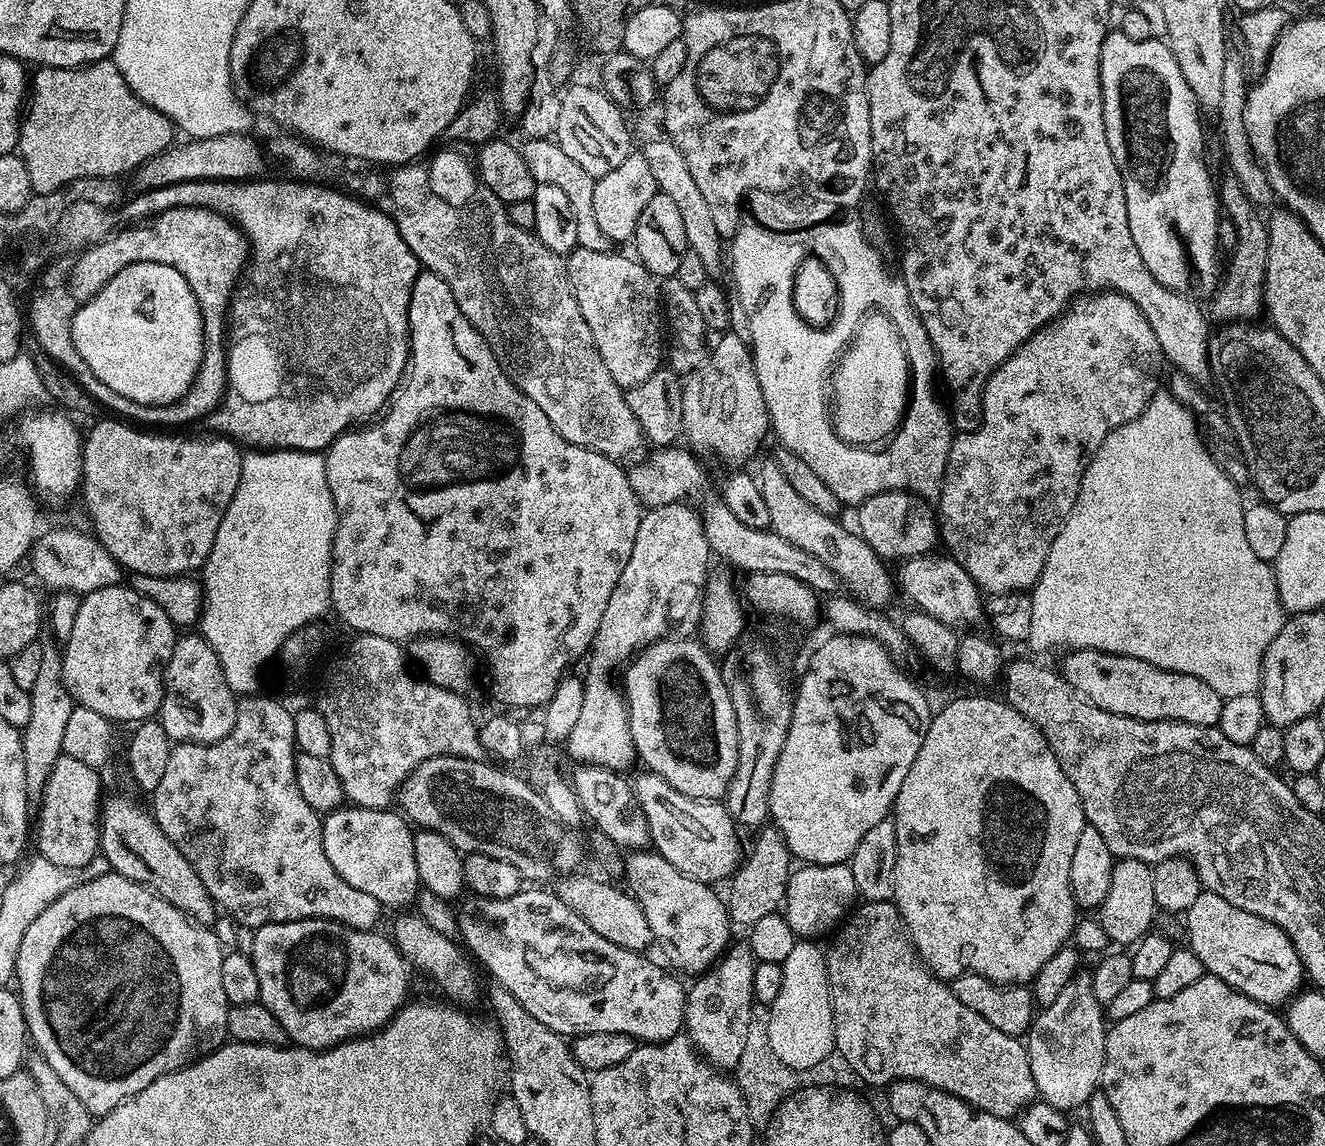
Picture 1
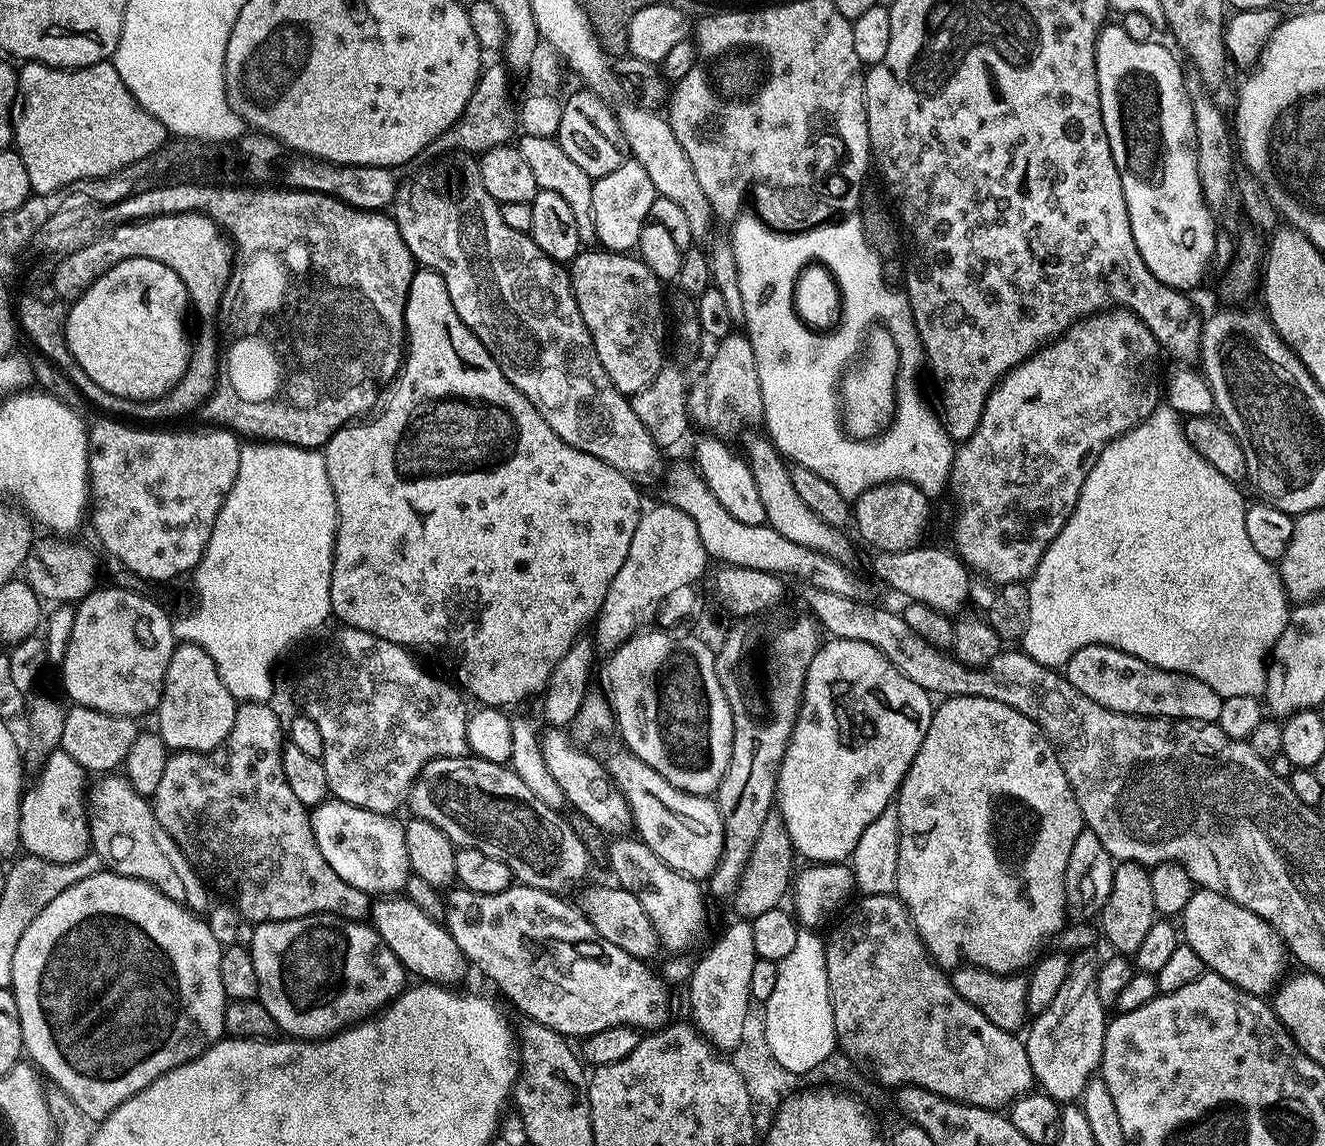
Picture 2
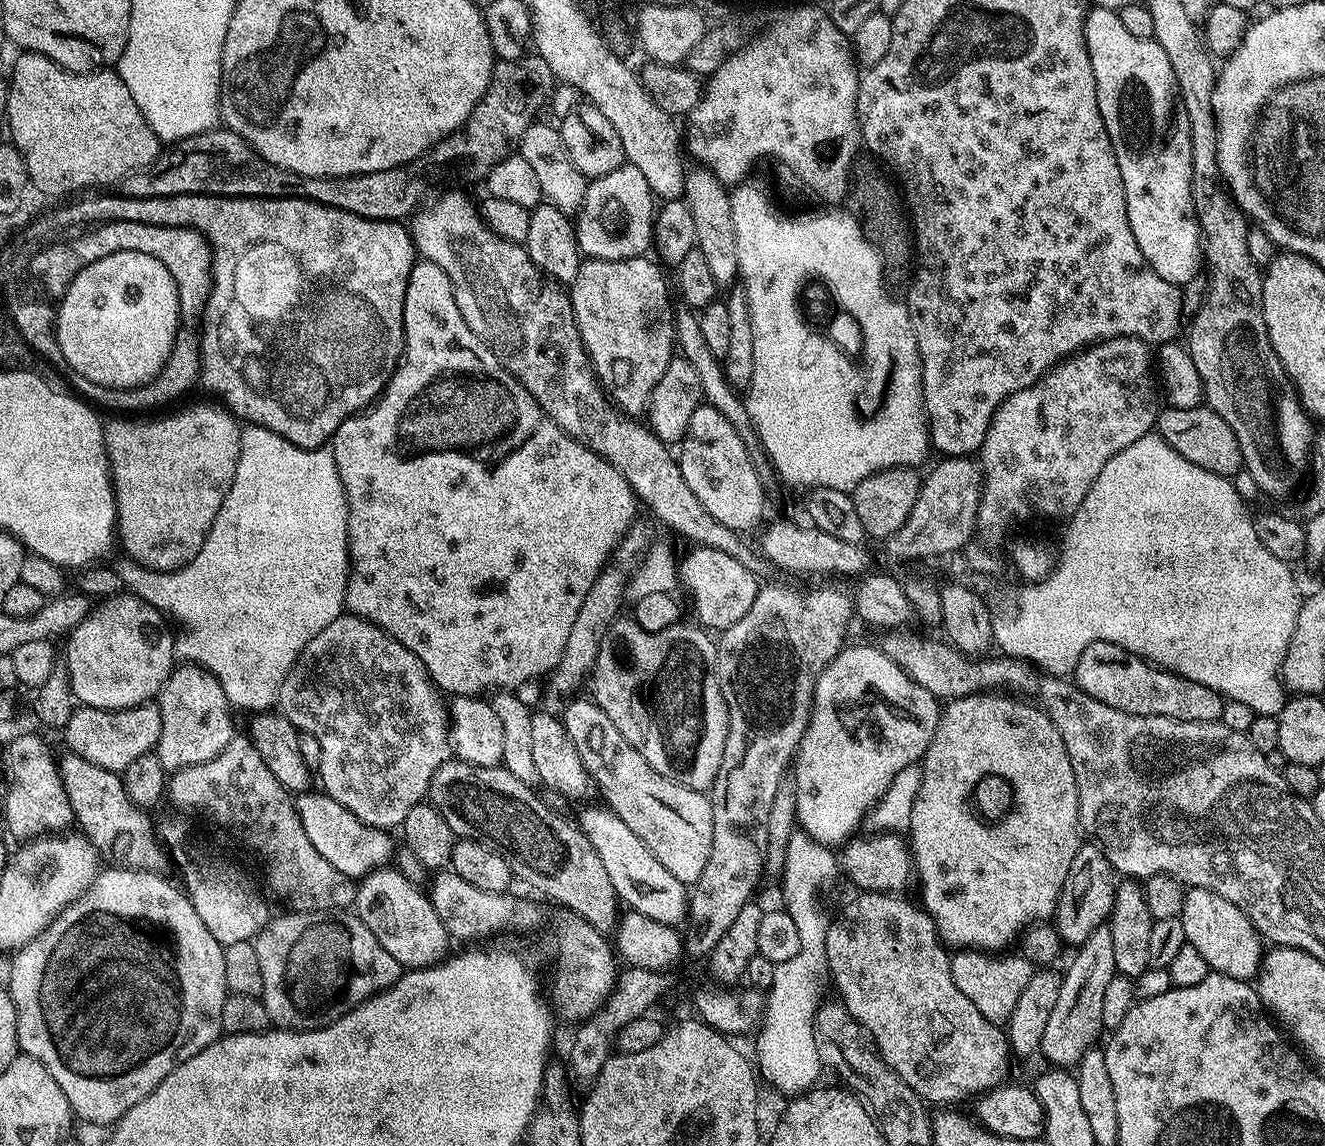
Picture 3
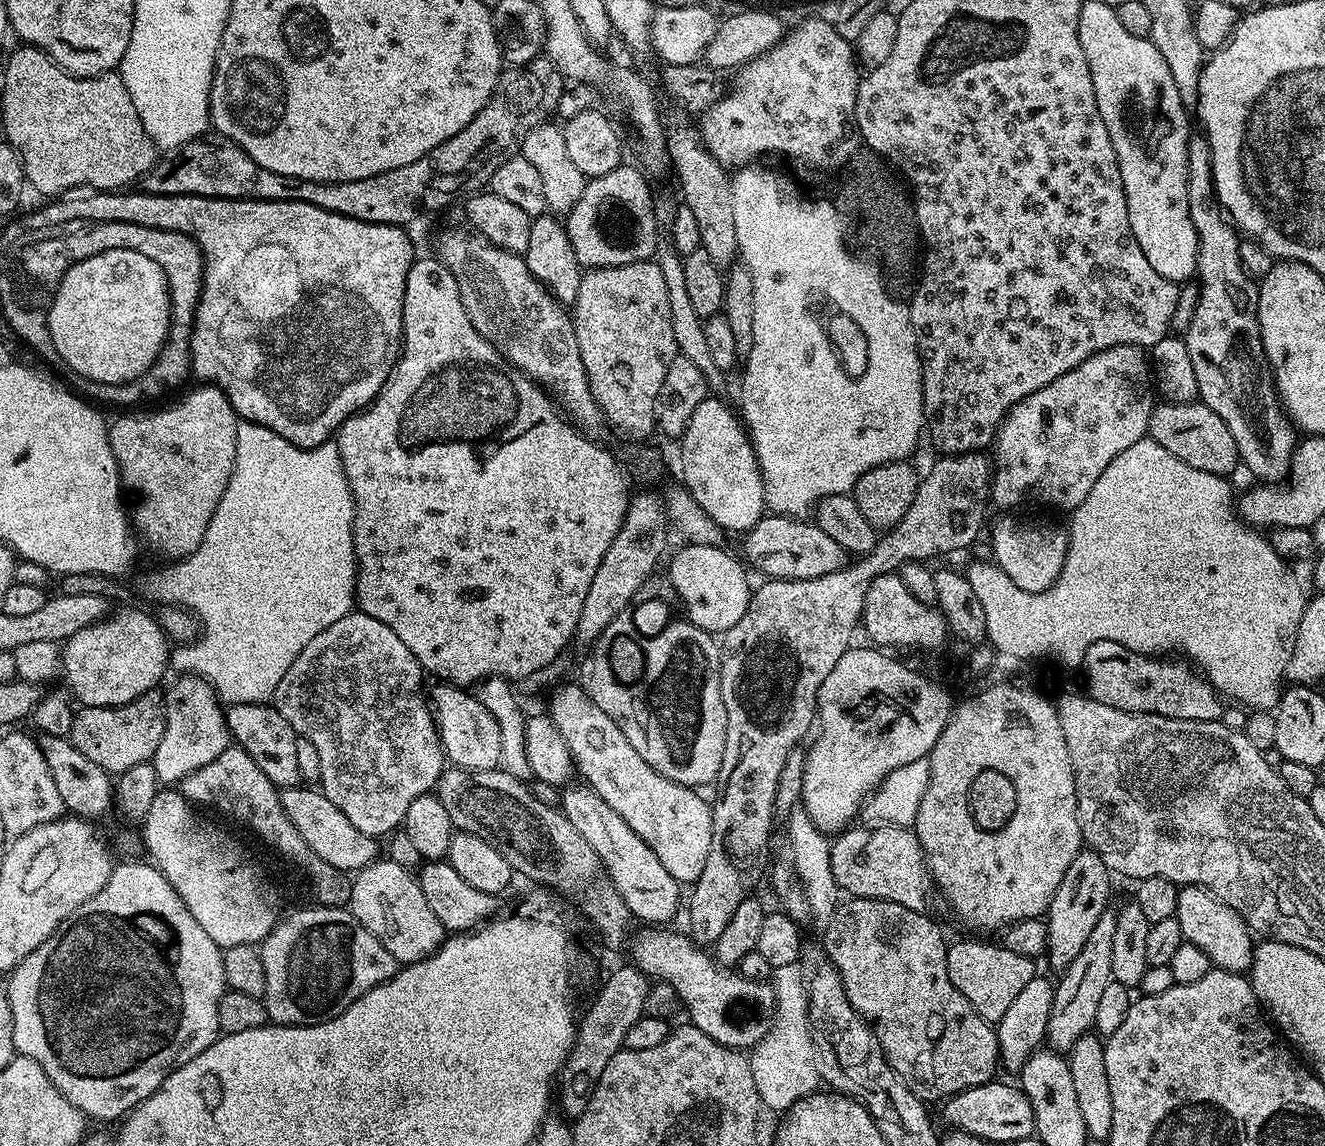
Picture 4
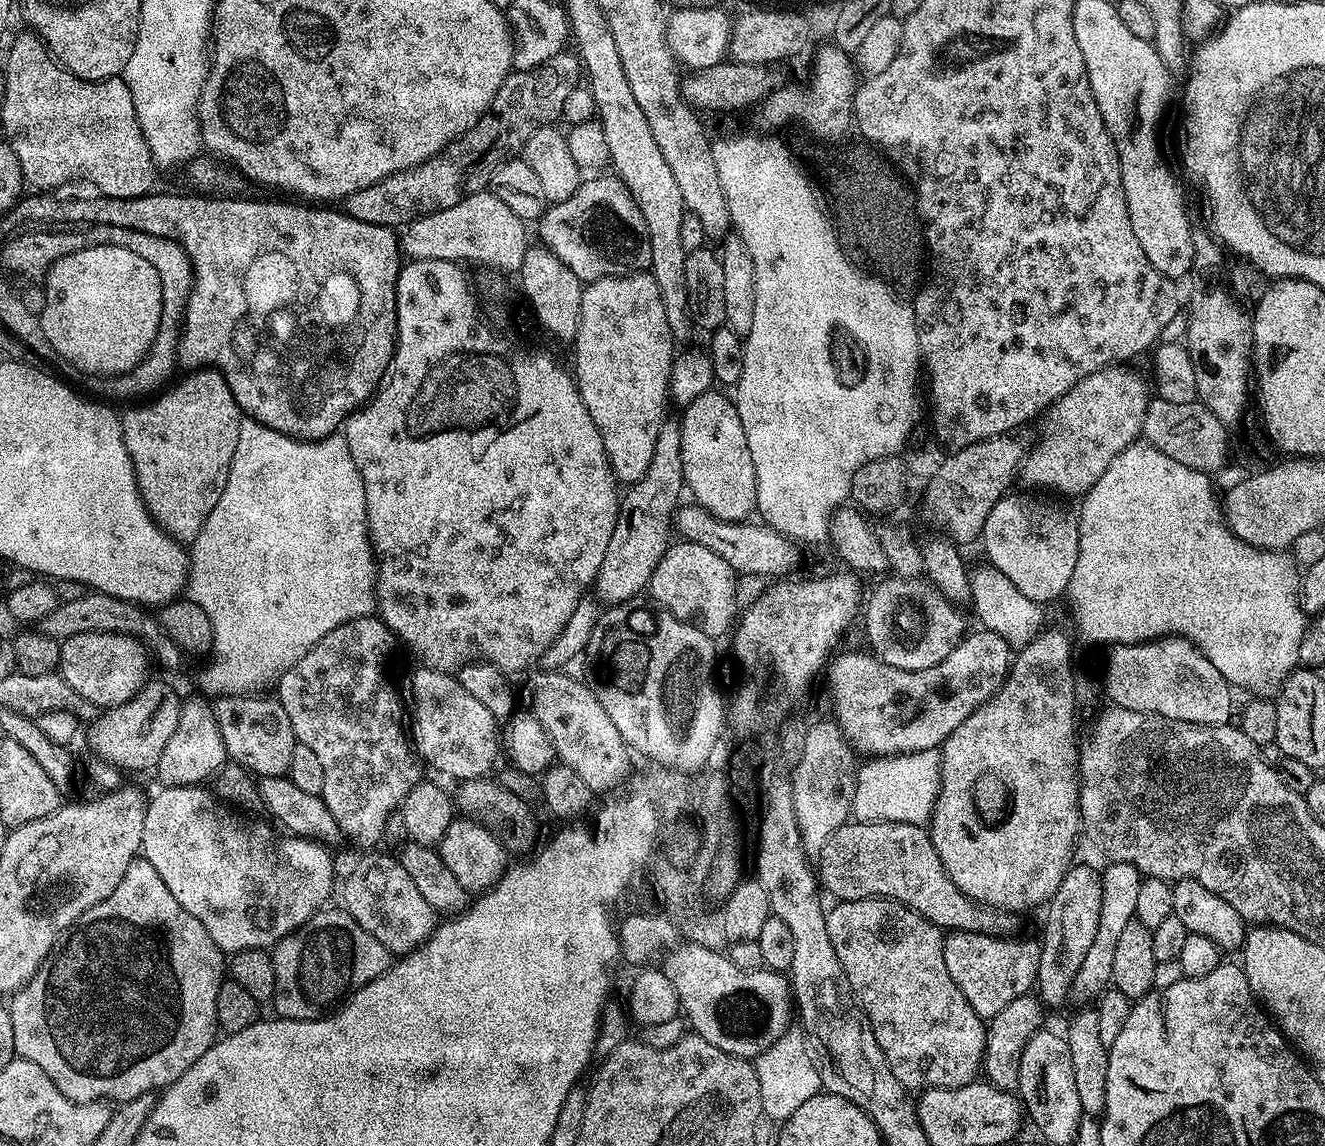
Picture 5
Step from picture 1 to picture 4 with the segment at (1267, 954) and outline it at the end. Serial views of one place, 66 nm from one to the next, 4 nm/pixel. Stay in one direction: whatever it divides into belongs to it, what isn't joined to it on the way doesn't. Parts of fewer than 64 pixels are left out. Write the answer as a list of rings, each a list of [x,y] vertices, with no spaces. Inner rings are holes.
[[[1199,886],[1181,887],[1175,917],[1178,926],[1182,926],[1185,941],[1206,950],[1206,954],[1212,959],[1215,967],[1241,974],[1247,973],[1251,969],[1253,933],[1246,921],[1234,909],[1226,906],[1226,902],[1222,902],[1218,897],[1212,895],[1208,889]]]

